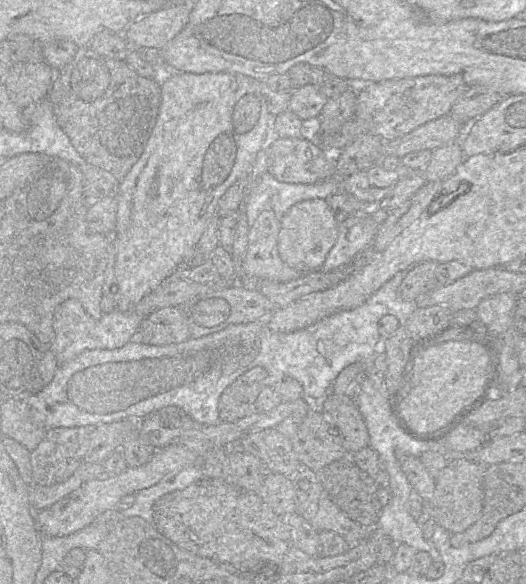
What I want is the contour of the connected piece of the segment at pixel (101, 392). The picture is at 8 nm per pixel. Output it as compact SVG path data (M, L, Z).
M409 269L397 273L362 305L351 310L344 310L330 315L318 322L289 333L275 332L268 327L269 316L261 317L254 322L233 324L224 329L198 338L190 337L179 343L147 344L142 341L140 328L136 336L118 348L88 349L76 358L63 362L53 380L42 390L35 393L44 409L57 422L78 422L77 424L103 424L126 417L143 417L150 412L169 405L181 407L198 424L214 425L220 422L219 400L224 389L238 377L253 367L260 366L267 371L262 388L273 387L284 377L291 377L301 383L306 400L321 401L330 391L338 374L354 363L363 365L363 380L354 397L352 397L365 421L369 445L379 454L383 470L390 477L389 489L392 497L383 507L375 528L383 530L394 543L407 544L418 552L426 551L433 562L441 561L441 555L434 544L424 537L422 527L407 511L407 502L413 491L399 463L403 455L419 457L429 450L444 450L442 442L422 442L414 439L399 424L394 411L394 398L389 395L383 374L374 365L375 353L384 352L384 340L378 330L379 320L387 314L394 315L400 326L406 326L411 313L418 308L415 301L406 301L399 297L402 280Z

